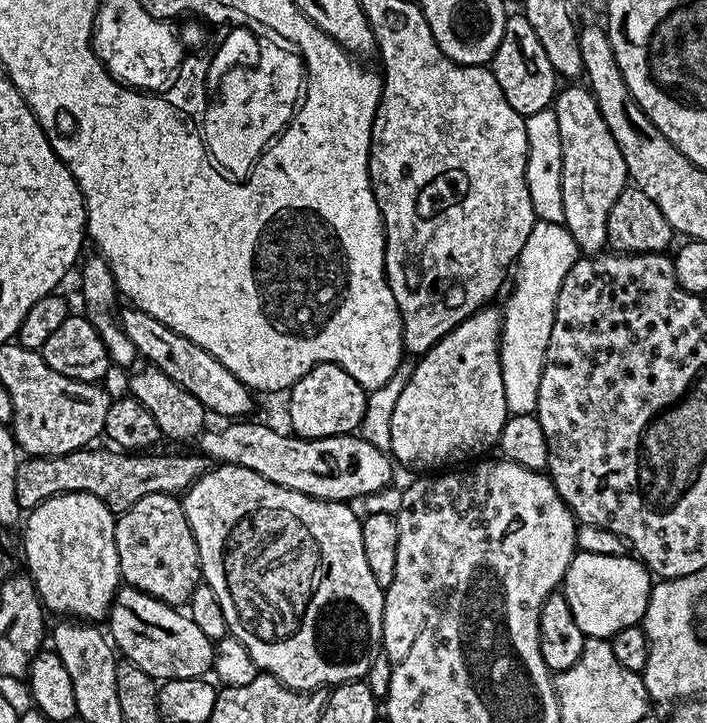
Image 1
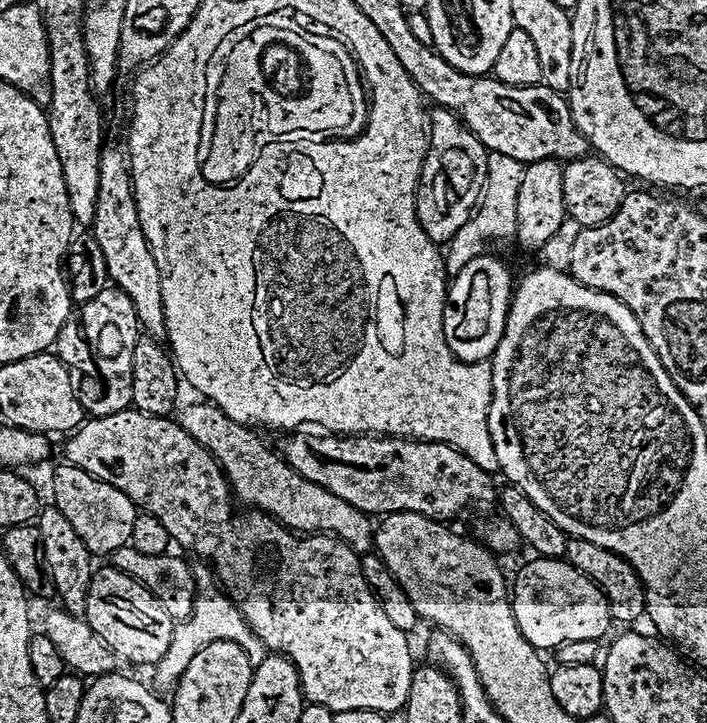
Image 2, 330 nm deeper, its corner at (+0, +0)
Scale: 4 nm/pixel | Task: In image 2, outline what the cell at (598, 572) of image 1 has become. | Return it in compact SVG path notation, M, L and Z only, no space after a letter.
M532 558L528 565L516 576L516 584L511 585L510 599L512 602L512 616L521 634L537 650L549 648L555 650L560 644L578 642L579 640L603 641L608 632L610 613L608 600L604 591L586 574L579 572L573 564L564 558Z

